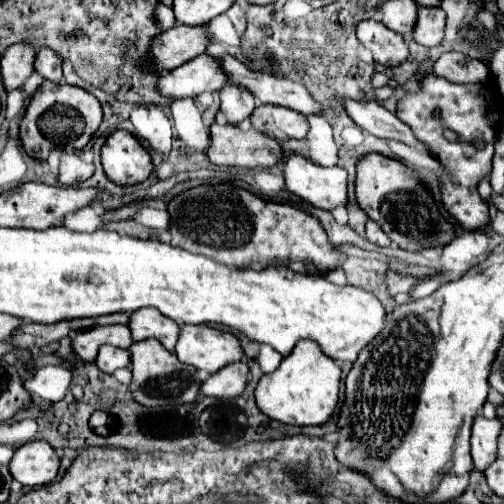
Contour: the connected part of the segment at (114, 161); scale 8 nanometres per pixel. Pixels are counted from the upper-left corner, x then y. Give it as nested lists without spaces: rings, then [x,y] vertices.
[[[116,130],[102,146],[102,168],[116,186],[134,186],[144,182],[152,172],[150,154],[126,130]]]

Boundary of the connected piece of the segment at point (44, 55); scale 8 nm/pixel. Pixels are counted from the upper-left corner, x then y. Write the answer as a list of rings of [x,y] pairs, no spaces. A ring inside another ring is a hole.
[[[40,48],[34,62],[34,72],[38,72],[42,78],[50,82],[62,80],[62,60],[48,48]]]

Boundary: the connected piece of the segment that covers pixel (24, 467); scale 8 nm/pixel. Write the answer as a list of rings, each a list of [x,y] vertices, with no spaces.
[[[32,440],[22,444],[10,460],[10,472],[14,480],[24,486],[50,484],[60,468],[56,450],[46,440]]]

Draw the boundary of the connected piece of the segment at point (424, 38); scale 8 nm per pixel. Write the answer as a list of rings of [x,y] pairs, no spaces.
[[[420,8],[414,40],[426,48],[434,48],[444,40],[446,12],[442,8]]]

